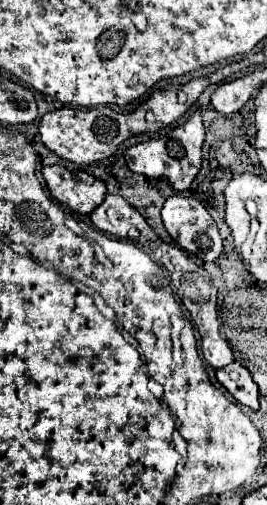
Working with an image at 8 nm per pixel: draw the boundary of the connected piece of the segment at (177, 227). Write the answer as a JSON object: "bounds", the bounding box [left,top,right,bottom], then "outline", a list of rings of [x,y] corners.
{"bounds":[161,194,223,260],"outline":[[[173,194],[171,198],[165,200],[165,204],[161,208],[161,218],[163,218],[163,224],[165,224],[167,232],[169,232],[169,236],[183,250],[195,254],[197,258],[215,260],[223,252],[223,244],[221,244],[221,236],[219,236],[217,224],[215,224],[211,214],[207,212],[207,208],[199,200],[187,198],[187,196],[181,196],[181,194]]]}

